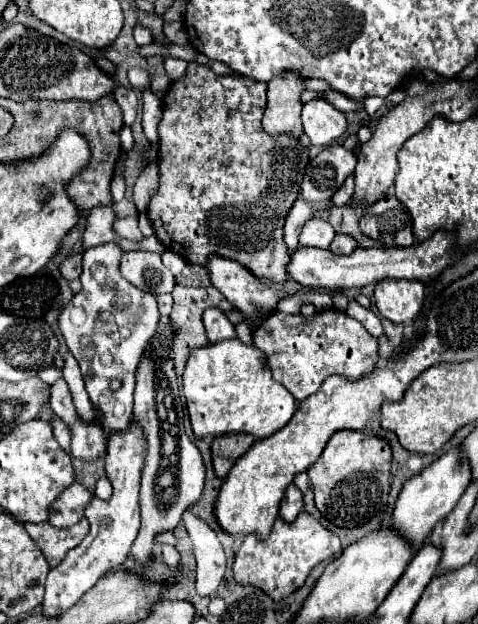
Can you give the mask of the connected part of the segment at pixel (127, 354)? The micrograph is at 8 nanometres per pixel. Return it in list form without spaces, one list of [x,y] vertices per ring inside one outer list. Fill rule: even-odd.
[[[105,243],[99,247],[91,247],[83,253],[83,273],[81,273],[81,291],[73,295],[73,299],[61,309],[59,313],[59,331],[63,333],[63,339],[77,359],[81,367],[81,375],[85,381],[85,389],[89,393],[89,399],[93,407],[101,413],[101,429],[105,437],[113,433],[123,433],[129,427],[131,421],[131,411],[133,411],[133,389],[135,389],[135,373],[139,359],[149,343],[149,339],[155,335],[157,325],[159,325],[159,309],[157,301],[153,295],[133,287],[129,281],[125,281],[119,273],[119,263],[121,263],[123,249],[115,243]],[[101,271],[105,273],[105,279],[101,279]]]

